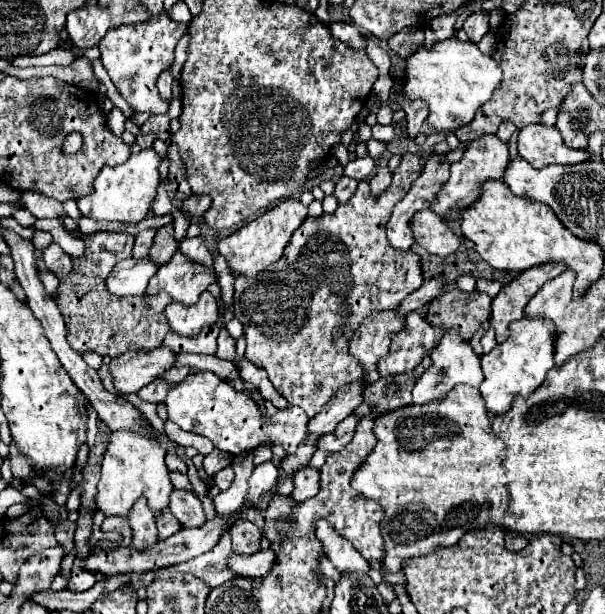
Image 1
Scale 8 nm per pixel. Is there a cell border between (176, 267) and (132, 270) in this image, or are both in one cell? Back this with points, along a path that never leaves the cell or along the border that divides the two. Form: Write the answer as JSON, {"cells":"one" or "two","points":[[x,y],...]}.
{"cells":"two","points":[[145,294],[146,287],[148,286],[150,279],[158,272],[159,266]]}

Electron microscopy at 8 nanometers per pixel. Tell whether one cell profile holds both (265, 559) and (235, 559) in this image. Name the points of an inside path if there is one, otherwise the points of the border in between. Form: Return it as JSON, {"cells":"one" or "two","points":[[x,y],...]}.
{"cells":"one","points":[[250,564]]}

